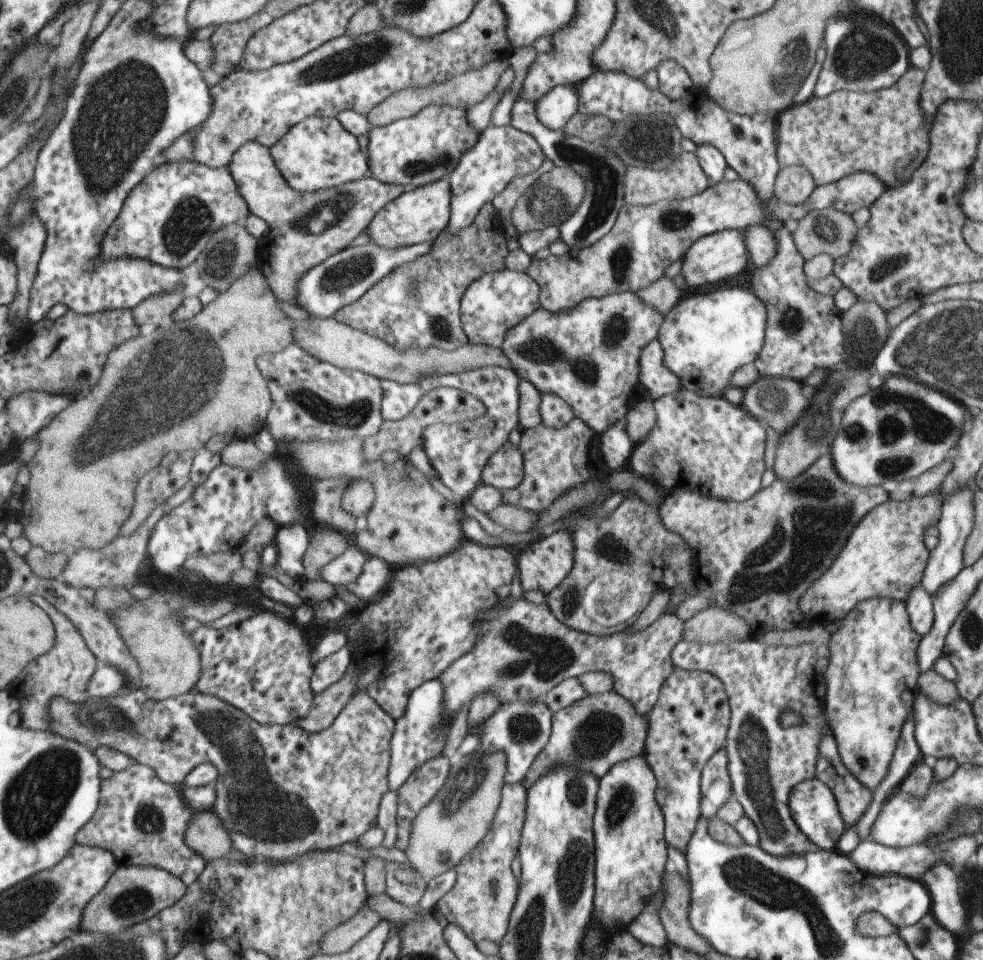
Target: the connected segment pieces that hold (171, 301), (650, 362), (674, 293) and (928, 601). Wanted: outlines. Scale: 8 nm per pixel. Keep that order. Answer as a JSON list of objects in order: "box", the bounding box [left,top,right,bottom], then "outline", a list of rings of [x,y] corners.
[{"box":[132,284,185,326],"outline":[[[184,284],[172,293],[161,293],[146,298],[141,304],[132,309],[134,319],[139,326],[143,324],[159,324],[161,318],[172,316],[176,308],[185,300],[183,294]]]},{"box":[638,339,682,400],"outline":[[[657,339],[647,343],[639,356],[638,384],[646,390],[645,398],[651,400],[682,388],[676,375],[662,365],[662,356],[663,351]]]},{"box":[633,276,679,315],"outline":[[[661,276],[654,283],[633,294],[639,296],[642,303],[650,309],[665,315],[679,300],[679,292],[672,279]]]},{"box":[904,586,933,637],"outline":[[[921,586],[911,587],[909,598],[904,600],[905,610],[908,612],[910,624],[914,631],[922,637],[927,635],[933,627],[933,600]]]}]

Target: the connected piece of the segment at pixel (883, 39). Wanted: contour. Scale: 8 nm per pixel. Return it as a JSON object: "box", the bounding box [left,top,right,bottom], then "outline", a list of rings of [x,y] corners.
{"box":[812,13,908,98],"outline":[[[851,13],[832,19],[825,28],[824,59],[817,73],[812,96],[823,98],[833,91],[870,93],[886,89],[908,69],[908,49],[902,38],[877,17]]]}

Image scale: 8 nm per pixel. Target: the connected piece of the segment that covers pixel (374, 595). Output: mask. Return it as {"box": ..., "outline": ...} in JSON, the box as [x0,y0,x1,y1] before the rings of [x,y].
{"box":[346,557,389,605],"outline":[[[368,557],[356,579],[346,586],[346,589],[363,605],[381,598],[387,588],[389,588],[389,565],[375,557]]]}

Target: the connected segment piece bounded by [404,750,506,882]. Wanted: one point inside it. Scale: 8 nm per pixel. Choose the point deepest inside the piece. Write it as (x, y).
(462, 814)

